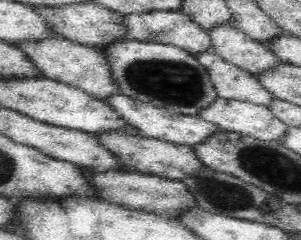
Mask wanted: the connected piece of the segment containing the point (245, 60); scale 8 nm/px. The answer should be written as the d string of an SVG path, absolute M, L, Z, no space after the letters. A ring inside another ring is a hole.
M231 24L213 25L207 29L207 36L211 40L211 51L250 74L282 63L262 42L251 39Z

